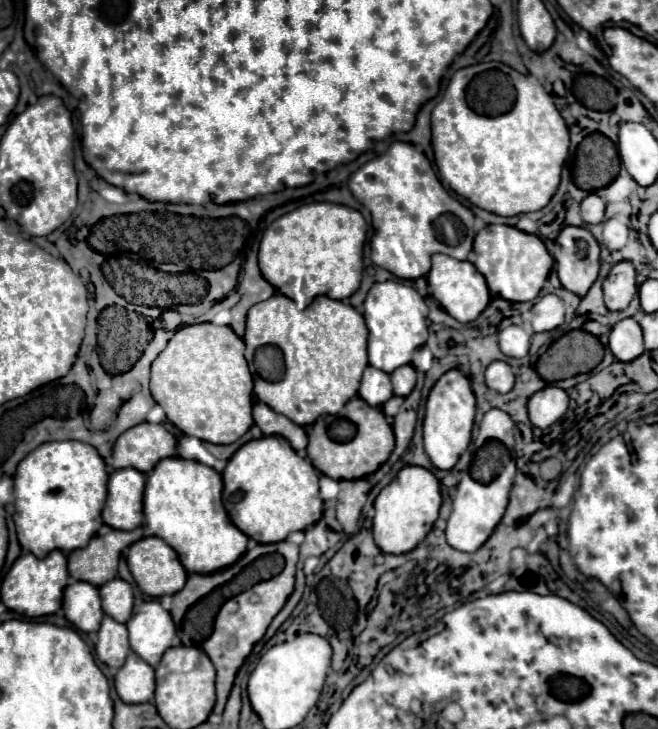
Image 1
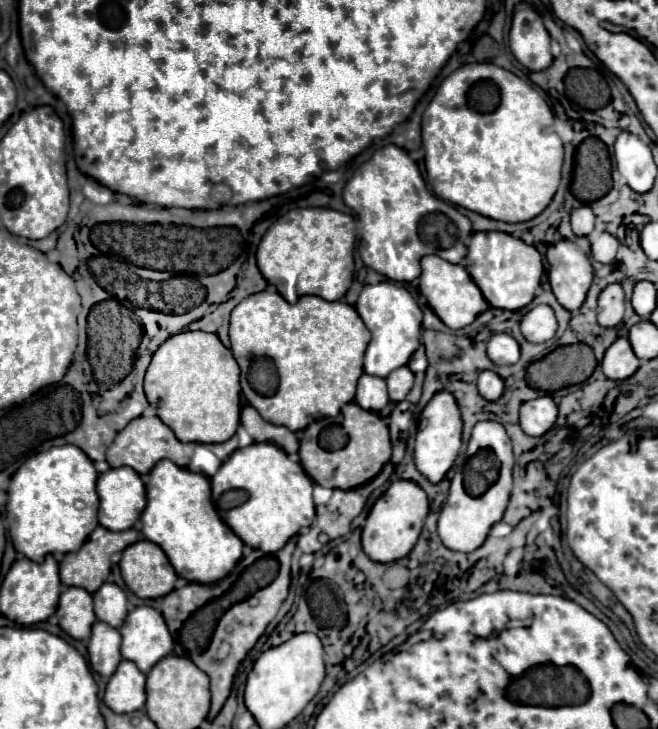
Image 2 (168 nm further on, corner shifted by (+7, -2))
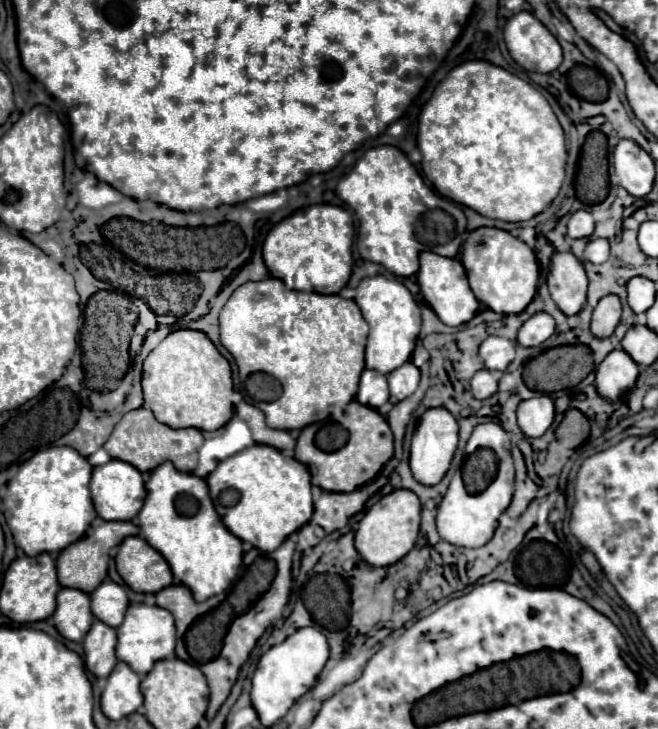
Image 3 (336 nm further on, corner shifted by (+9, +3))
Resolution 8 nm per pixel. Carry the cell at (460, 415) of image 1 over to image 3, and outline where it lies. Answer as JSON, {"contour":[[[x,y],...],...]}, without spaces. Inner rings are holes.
{"contour":[[[431,408],[423,412],[421,422],[411,440],[411,460],[409,460],[411,472],[417,482],[425,486],[435,486],[441,482],[441,478],[449,470],[449,464],[457,448],[457,432],[459,432],[459,424],[447,408]]]}

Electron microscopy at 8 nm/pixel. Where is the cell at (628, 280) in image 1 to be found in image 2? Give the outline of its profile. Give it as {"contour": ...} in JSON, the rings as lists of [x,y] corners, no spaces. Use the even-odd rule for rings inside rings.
{"contour":[[[617,283],[605,287],[605,291],[599,295],[597,305],[597,321],[601,327],[617,327],[625,313],[625,293]]]}

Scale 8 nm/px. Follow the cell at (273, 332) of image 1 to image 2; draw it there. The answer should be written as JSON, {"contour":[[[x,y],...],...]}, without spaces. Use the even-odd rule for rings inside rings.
{"contour":[[[269,287],[261,293],[245,297],[231,311],[229,323],[231,351],[241,369],[243,395],[265,421],[289,427],[291,431],[301,431],[309,423],[323,417],[337,417],[341,407],[355,399],[355,387],[363,375],[363,355],[371,341],[371,333],[357,315],[355,307],[349,303],[342,300],[325,301],[315,295],[305,295],[291,305],[273,287]]]}

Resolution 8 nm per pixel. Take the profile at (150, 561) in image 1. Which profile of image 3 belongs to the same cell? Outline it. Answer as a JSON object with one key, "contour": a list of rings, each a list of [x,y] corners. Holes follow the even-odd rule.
{"contour":[[[141,536],[125,538],[115,556],[117,572],[129,588],[143,594],[155,594],[173,584],[167,560]]]}

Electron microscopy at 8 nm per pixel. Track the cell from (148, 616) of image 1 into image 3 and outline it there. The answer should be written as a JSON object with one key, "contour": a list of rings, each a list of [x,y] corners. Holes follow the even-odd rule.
{"contour":[[[131,604],[127,608],[123,624],[117,628],[117,658],[127,662],[139,676],[145,676],[157,660],[173,658],[175,656],[175,620],[171,614],[159,606],[147,604]]]}

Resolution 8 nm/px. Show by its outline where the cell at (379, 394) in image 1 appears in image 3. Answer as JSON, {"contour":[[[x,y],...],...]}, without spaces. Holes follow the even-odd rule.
{"contour":[[[363,370],[357,400],[365,406],[379,408],[389,400],[389,397],[387,378],[377,370]]]}

